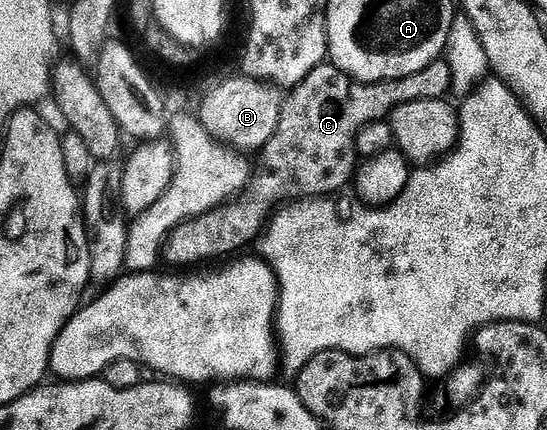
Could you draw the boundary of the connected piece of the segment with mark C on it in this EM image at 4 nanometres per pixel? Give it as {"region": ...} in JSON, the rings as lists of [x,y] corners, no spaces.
{"region":[[[443,59],[429,63],[429,67],[411,77],[381,81],[377,85],[354,81],[336,65],[318,65],[305,75],[301,84],[286,94],[277,131],[273,131],[273,139],[258,150],[259,166],[256,169],[254,166],[245,193],[255,213],[251,213],[249,206],[242,205],[242,200],[232,199],[210,213],[185,222],[168,237],[165,261],[171,265],[199,265],[203,257],[223,257],[226,253],[235,253],[255,236],[255,240],[260,236],[267,221],[267,208],[274,201],[294,203],[346,190],[343,188],[352,184],[357,172],[355,136],[360,129],[364,129],[370,121],[386,118],[398,105],[409,101],[437,101],[451,92],[451,69]]]}

